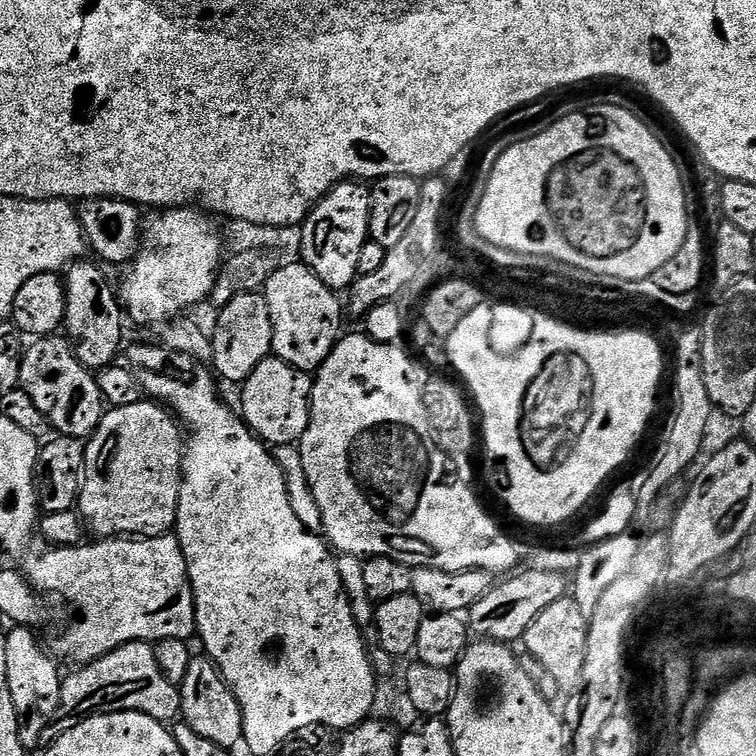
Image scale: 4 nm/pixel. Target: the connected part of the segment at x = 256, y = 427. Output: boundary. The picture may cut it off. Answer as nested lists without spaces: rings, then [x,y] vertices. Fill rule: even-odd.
[[[275,358],[262,361],[248,375],[240,396],[242,419],[265,445],[292,446],[306,434],[312,409],[313,377]]]

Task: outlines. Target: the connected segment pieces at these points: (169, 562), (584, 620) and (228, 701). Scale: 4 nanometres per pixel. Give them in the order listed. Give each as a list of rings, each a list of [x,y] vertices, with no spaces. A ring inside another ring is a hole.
[[[165,534],[162,536],[149,536],[147,538],[104,538],[101,539],[99,542],[92,542],[96,544],[88,544],[89,542],[81,543],[79,546],[74,548],[57,548],[53,547],[51,550],[48,550],[48,553],[45,556],[40,556],[37,558],[36,561],[33,562],[29,568],[26,568],[26,576],[27,579],[30,581],[33,588],[36,589],[37,592],[41,594],[47,594],[47,592],[53,592],[56,596],[61,596],[64,600],[69,600],[70,603],[76,607],[76,612],[80,617],[77,618],[76,621],[73,622],[72,625],[69,626],[68,629],[65,630],[64,633],[60,636],[60,641],[56,644],[56,652],[55,655],[59,657],[61,661],[69,660],[72,663],[72,666],[83,666],[86,664],[93,664],[96,661],[97,656],[105,656],[106,654],[110,654],[114,650],[118,650],[122,646],[126,646],[130,642],[138,642],[139,640],[143,640],[145,642],[159,642],[162,640],[187,640],[191,641],[193,637],[196,636],[196,607],[194,606],[194,598],[192,597],[192,583],[188,581],[188,567],[186,566],[186,558],[182,554],[182,546],[180,545],[180,541],[176,539],[175,535],[172,534]]]
[[[571,595],[564,596],[558,602],[546,606],[534,622],[530,622],[530,630],[522,638],[527,655],[538,658],[542,667],[554,677],[554,682],[562,690],[575,689],[578,678],[582,678],[582,666],[586,666],[586,642],[588,641],[589,617],[582,614],[582,606]]]
[[[193,655],[190,670],[186,670],[186,678],[178,687],[183,723],[189,724],[194,734],[202,734],[202,738],[210,738],[210,742],[229,750],[235,749],[235,744],[239,745],[243,741],[244,723],[238,698],[234,698],[228,683],[221,678],[216,665],[207,655]]]

